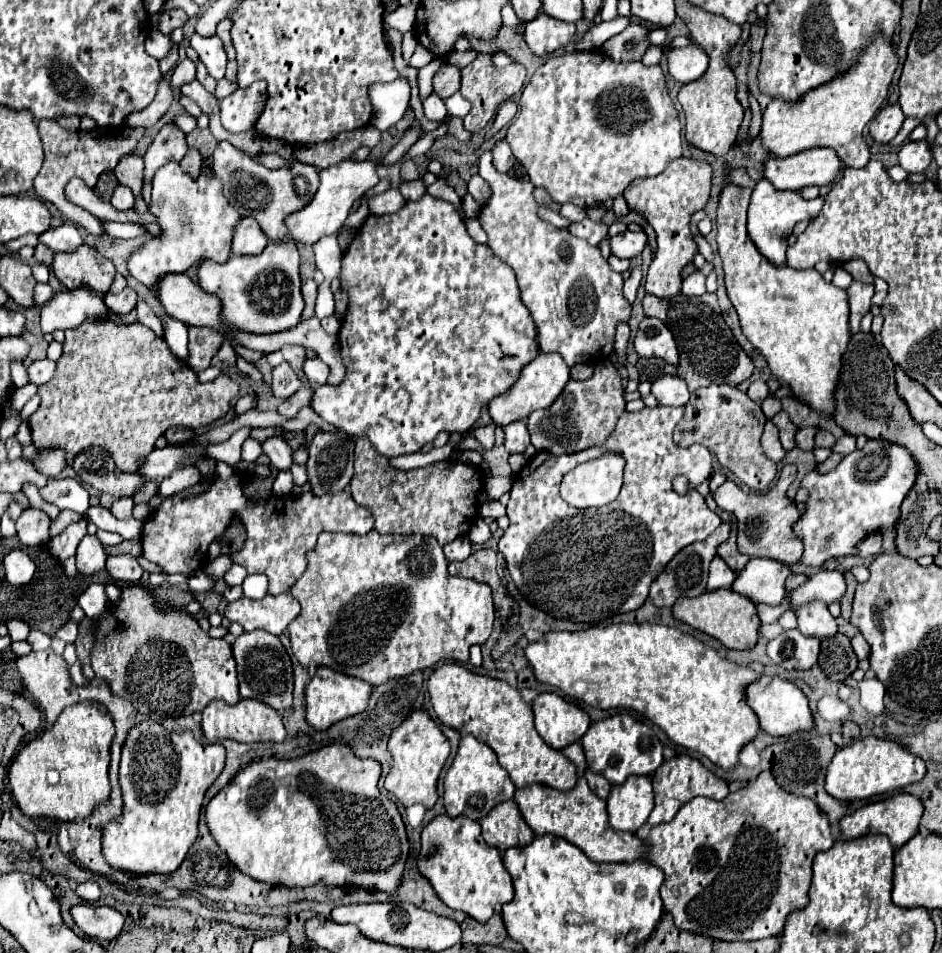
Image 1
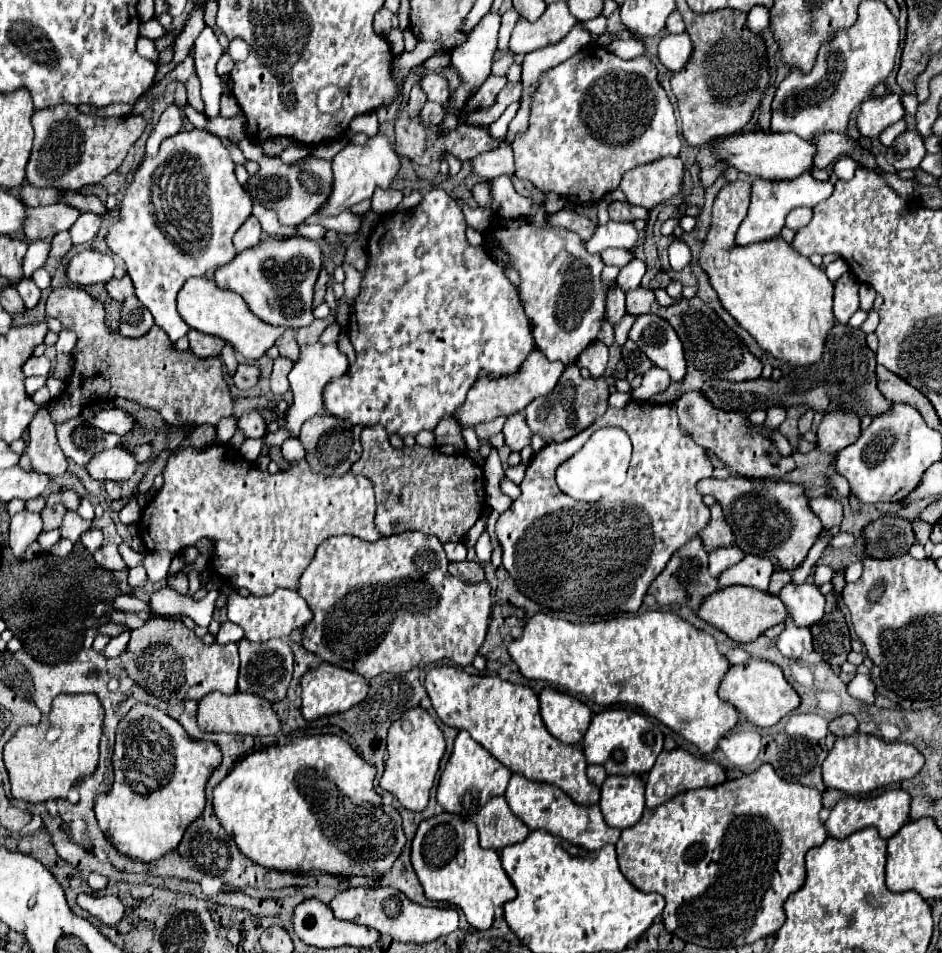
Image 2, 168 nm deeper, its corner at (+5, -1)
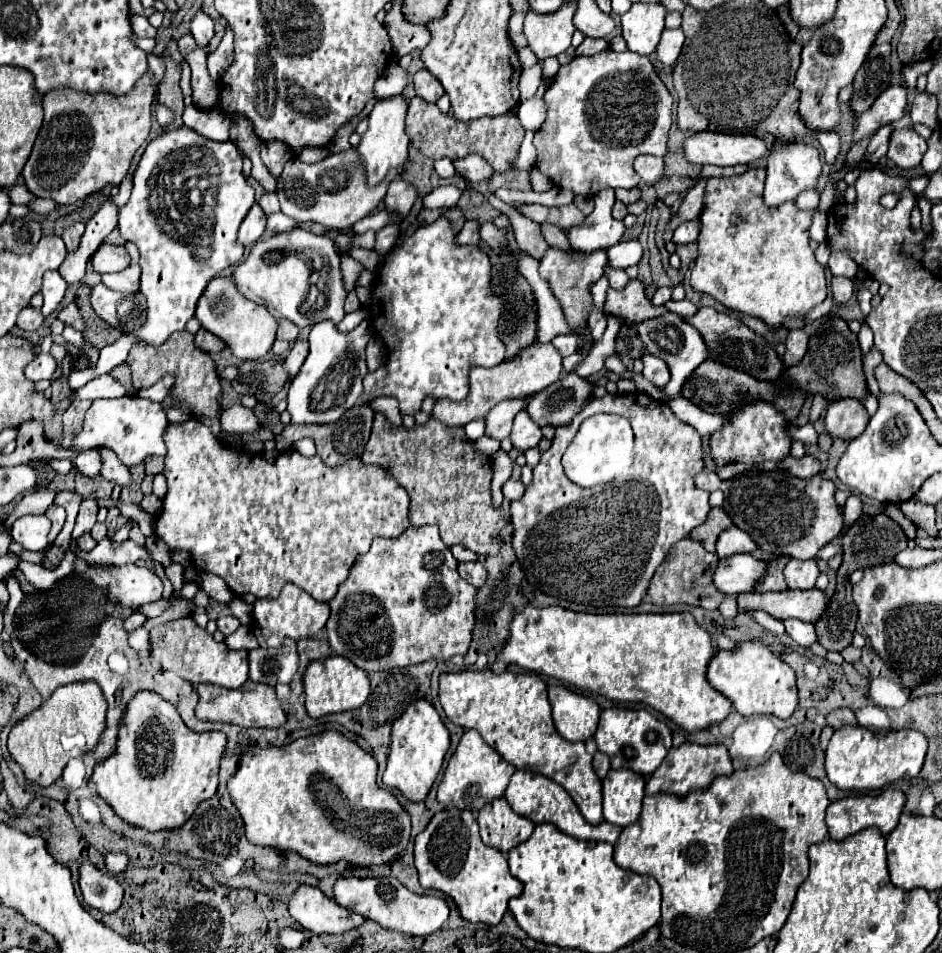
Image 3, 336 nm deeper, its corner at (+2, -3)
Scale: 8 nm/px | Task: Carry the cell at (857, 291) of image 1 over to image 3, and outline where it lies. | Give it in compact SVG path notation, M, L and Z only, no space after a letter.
M833 276L831 280L831 294L837 302L847 302L851 300L853 292L855 292L855 282L849 278L841 278L841 276Z

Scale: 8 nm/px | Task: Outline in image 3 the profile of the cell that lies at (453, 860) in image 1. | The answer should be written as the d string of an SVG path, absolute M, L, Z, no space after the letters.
M445 808L437 812L427 828L415 838L415 868L419 872L419 882L423 888L435 888L453 898L459 908L459 914L467 922L483 922L483 924L499 924L503 914L507 912L507 902L523 892L523 884L511 876L507 868L507 858L503 852L493 850L481 842L479 826L475 816L469 810Z

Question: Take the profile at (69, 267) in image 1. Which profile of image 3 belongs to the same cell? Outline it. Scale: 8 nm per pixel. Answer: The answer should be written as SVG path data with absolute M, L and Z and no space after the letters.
M101 244L91 258L93 270L99 274L115 274L129 266L131 258L121 244Z

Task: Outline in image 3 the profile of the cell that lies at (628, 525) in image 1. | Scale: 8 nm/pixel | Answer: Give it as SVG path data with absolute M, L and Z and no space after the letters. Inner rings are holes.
M629 392L603 398L591 398L581 414L573 418L569 426L557 426L553 446L543 452L541 462L533 470L529 488L521 500L511 502L511 522L513 522L513 548L523 564L523 572L537 594L543 596L545 604L557 604L569 610L583 612L615 612L617 608L633 608L641 602L647 586L663 562L669 548L685 538L693 528L701 526L711 510L709 492L699 490L693 476L703 470L703 450L699 432L673 416L673 412L653 400L643 392ZM607 413L625 416L635 432L635 460L633 460L633 480L625 482L617 494L607 496L607 486L581 488L565 478L561 456L577 434L583 418L591 414Z

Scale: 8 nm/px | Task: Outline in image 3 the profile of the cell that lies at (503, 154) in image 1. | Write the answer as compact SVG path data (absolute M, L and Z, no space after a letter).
M477 154L457 158L457 160L453 160L453 166L455 166L457 174L463 176L465 180L469 180L469 182L489 180L491 174L493 174L493 168L489 166L489 162L485 162L485 158L477 156Z

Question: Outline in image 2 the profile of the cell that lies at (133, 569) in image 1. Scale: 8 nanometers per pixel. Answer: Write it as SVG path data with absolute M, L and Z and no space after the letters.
M106 544L106 546L102 546L102 548L94 554L94 560L100 564L100 568L110 570L110 572L128 570L128 564L122 560L116 544Z

